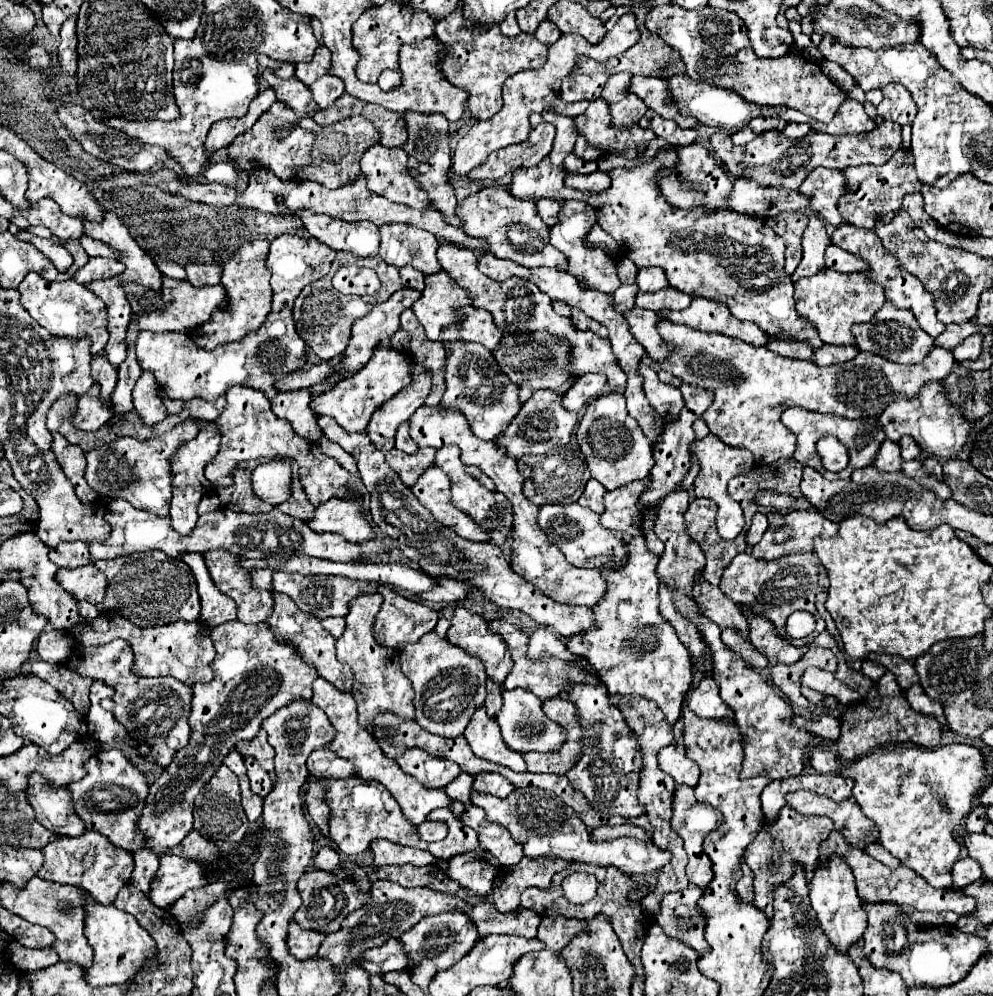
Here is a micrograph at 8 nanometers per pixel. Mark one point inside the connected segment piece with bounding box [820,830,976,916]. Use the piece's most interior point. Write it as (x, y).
(876, 883)

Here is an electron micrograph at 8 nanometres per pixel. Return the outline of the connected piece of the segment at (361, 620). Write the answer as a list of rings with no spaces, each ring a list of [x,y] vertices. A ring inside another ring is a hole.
[[[358,594],[356,598],[350,600],[350,612],[346,616],[346,630],[344,634],[336,640],[336,652],[338,652],[338,660],[346,662],[352,672],[354,672],[354,688],[352,688],[352,696],[358,702],[358,722],[368,728],[368,724],[374,720],[374,716],[378,712],[394,712],[402,718],[414,718],[414,690],[410,686],[410,680],[402,674],[400,670],[400,654],[396,650],[390,650],[386,646],[380,646],[374,636],[372,636],[372,624],[374,624],[374,616],[378,614],[382,606],[382,596],[380,594]]]

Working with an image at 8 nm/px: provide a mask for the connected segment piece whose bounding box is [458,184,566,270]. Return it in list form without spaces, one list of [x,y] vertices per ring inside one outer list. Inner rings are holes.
[[[502,184],[486,186],[458,202],[458,218],[462,220],[464,232],[474,238],[486,238],[490,244],[490,252],[498,258],[508,258],[528,268],[548,266],[566,270],[566,256],[550,246],[550,226],[546,226],[542,218],[538,218],[536,202],[516,200]]]

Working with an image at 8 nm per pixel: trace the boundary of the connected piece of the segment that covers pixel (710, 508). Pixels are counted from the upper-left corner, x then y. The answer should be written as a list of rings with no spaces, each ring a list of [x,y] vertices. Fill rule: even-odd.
[[[694,498],[684,514],[688,534],[700,544],[706,554],[706,566],[702,570],[704,580],[718,586],[722,572],[730,566],[736,554],[746,550],[744,532],[734,540],[724,540],[716,530],[716,510],[718,506],[712,500]]]

